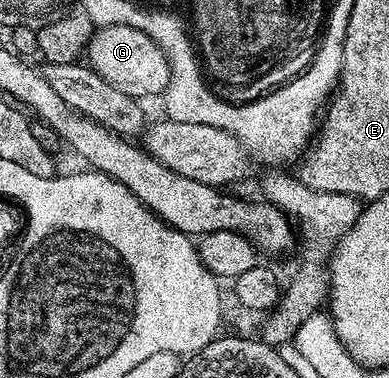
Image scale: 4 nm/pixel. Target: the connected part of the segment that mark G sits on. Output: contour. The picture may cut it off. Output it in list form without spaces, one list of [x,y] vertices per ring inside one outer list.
[[[105,26],[93,33],[86,51],[87,61],[106,84],[114,84],[118,92],[137,100],[163,95],[172,75],[173,67],[163,48],[148,34],[147,29],[138,26]]]

